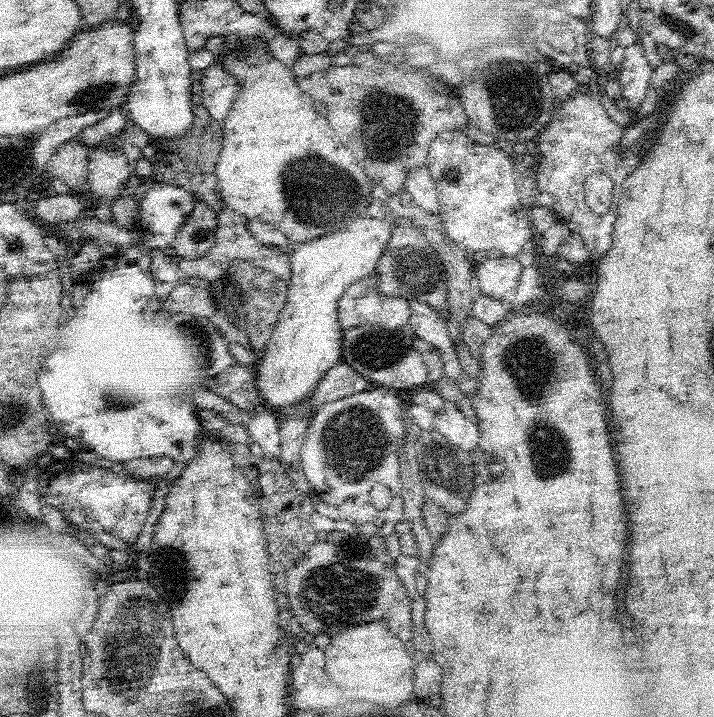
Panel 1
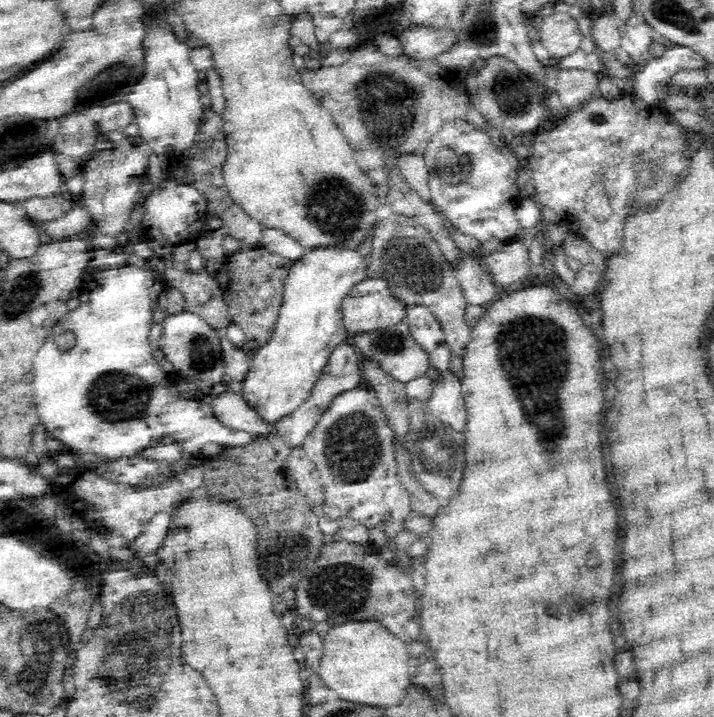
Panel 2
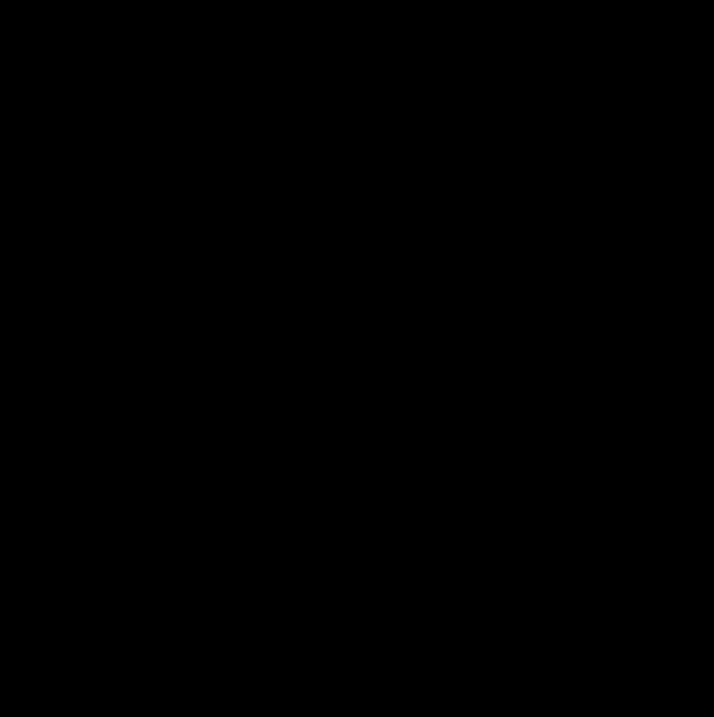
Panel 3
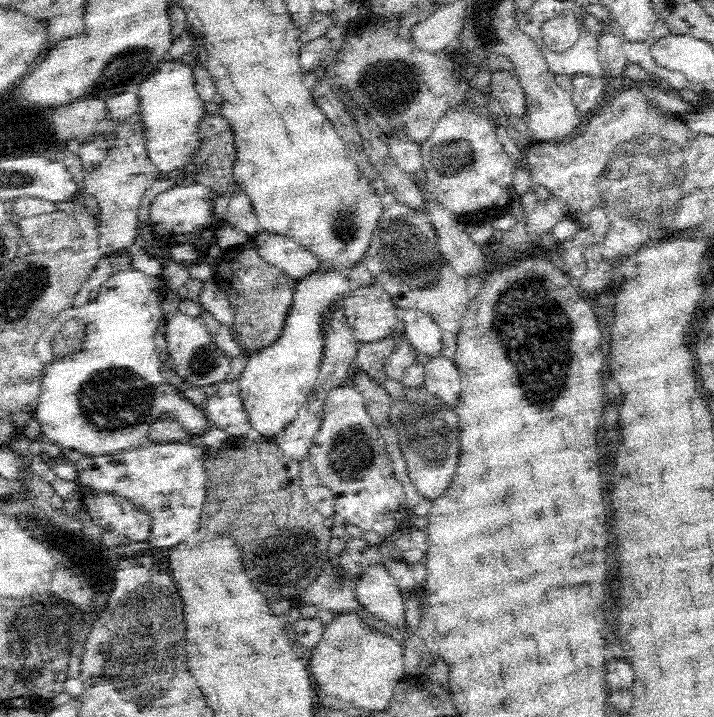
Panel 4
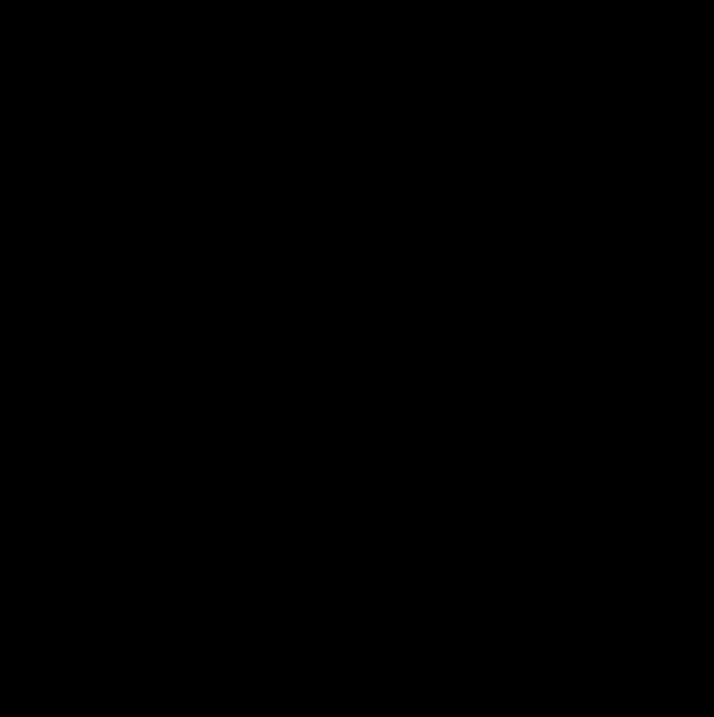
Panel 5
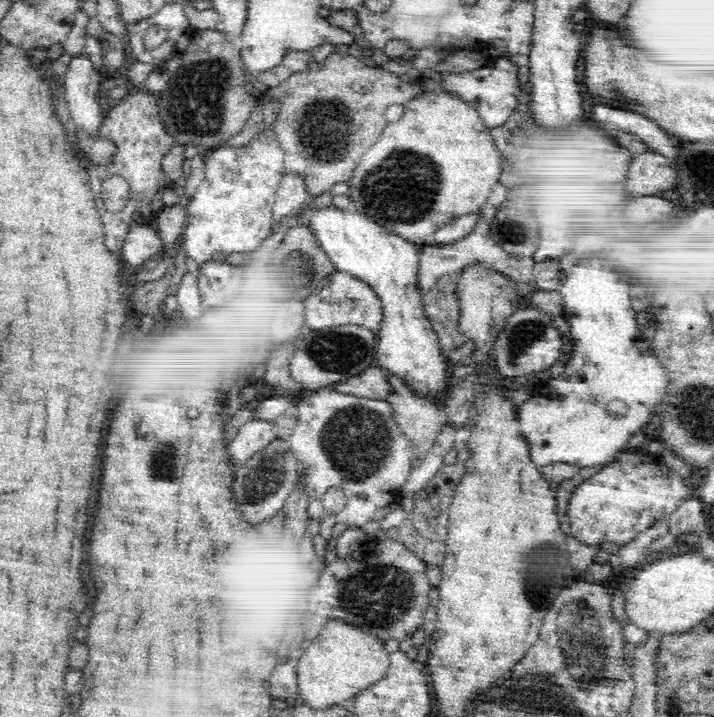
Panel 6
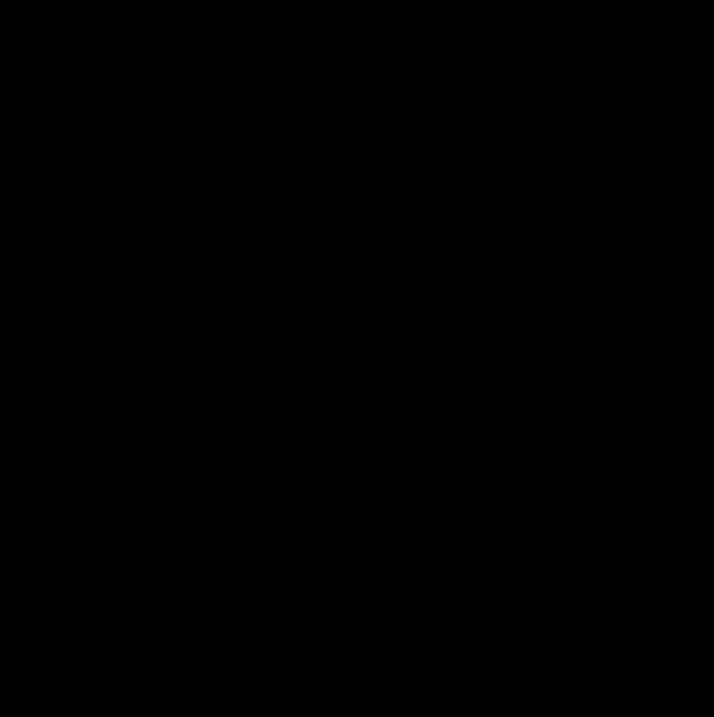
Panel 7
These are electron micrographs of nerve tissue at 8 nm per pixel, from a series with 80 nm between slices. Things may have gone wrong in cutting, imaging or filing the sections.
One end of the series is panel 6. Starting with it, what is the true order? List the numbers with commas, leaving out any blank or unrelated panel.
6, 1, 2, 4

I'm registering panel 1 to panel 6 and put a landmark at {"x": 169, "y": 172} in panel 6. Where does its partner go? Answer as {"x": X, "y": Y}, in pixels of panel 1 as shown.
{"x": 544, "y": 172}

